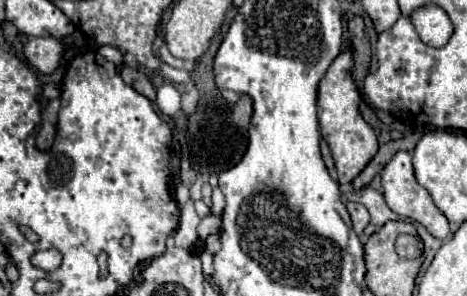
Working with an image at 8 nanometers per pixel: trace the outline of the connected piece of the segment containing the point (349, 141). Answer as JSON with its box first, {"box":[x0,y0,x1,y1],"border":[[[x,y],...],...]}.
{"box":[318,51,378,183],"border":[[[344,51],[328,67],[318,89],[320,131],[332,151],[336,171],[338,171],[338,183],[350,183],[370,163],[370,159],[378,151],[378,139],[374,135],[374,129],[360,115],[360,109],[358,109],[360,101],[362,97],[352,79],[352,51]]]}

